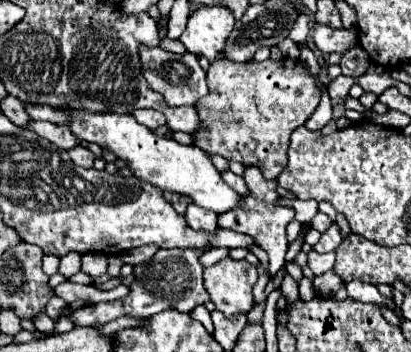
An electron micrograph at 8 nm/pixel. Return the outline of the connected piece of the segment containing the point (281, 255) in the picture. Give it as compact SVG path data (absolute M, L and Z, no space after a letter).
M245 166L243 180L245 180L245 184L247 184L249 194L241 198L239 208L233 208L233 210L229 210L229 212L219 214L219 216L217 216L217 224L219 224L221 228L229 228L229 230L235 230L235 232L253 236L253 238L257 240L257 244L269 254L269 272L271 272L271 276L275 276L277 270L285 264L285 252L287 252L285 228L287 228L287 224L295 218L295 210L289 208L289 206L281 206L281 204L279 204L281 196L277 194L277 188L279 188L277 178L267 180L257 166Z

